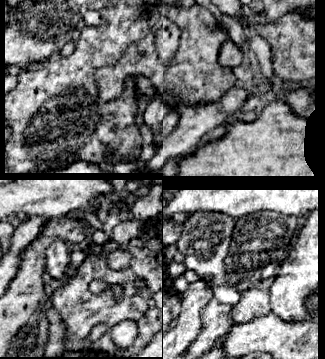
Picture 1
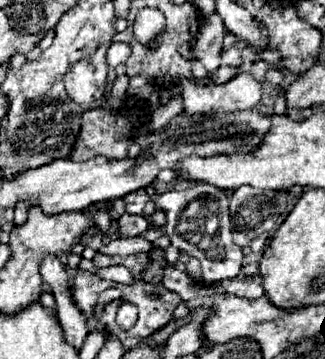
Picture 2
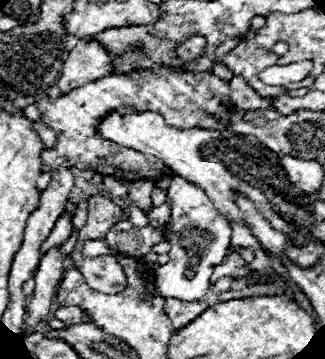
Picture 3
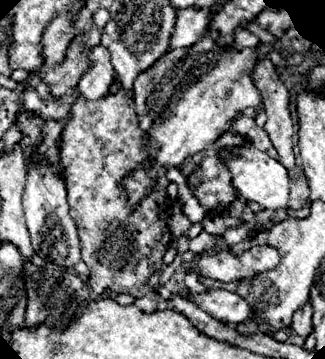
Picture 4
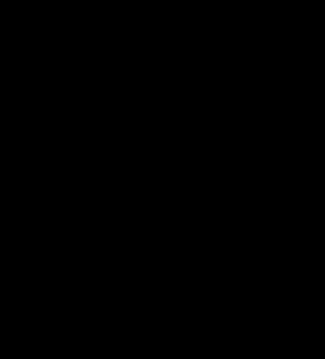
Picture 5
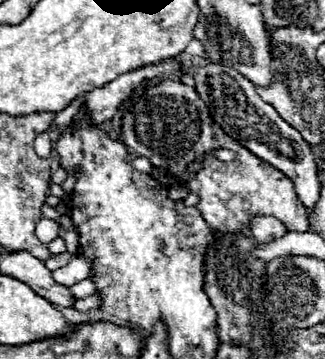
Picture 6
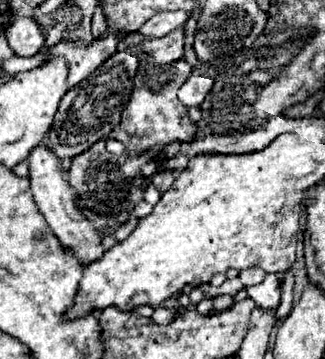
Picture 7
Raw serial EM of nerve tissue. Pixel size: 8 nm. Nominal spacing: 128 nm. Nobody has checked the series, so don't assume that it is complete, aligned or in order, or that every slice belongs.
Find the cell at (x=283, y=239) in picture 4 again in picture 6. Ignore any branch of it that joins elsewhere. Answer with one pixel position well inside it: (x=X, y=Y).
(x=8, y=183)

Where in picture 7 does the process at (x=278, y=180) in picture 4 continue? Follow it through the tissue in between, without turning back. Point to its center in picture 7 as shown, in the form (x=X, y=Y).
(x=267, y=296)

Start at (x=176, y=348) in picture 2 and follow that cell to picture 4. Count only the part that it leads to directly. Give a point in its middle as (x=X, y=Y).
(x=302, y=325)

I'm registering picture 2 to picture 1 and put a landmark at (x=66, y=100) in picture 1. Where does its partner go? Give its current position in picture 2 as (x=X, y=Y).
(x=42, y=102)

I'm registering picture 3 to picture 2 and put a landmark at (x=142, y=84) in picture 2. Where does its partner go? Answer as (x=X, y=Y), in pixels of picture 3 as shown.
(x=230, y=90)

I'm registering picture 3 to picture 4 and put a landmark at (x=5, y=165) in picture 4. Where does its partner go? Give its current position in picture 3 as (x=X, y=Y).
(x=166, y=6)

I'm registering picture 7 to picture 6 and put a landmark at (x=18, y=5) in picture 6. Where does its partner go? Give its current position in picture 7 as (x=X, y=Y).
(x=1, y=349)

